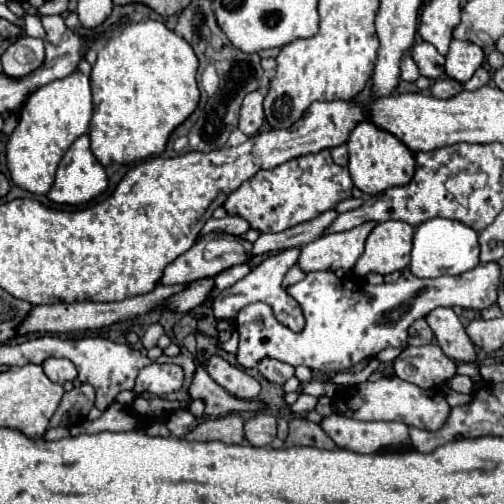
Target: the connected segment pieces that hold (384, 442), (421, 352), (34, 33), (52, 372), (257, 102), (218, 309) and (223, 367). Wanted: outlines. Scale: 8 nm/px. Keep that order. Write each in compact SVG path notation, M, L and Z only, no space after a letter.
M338 413L324 417L320 427L342 449L356 453L378 453L410 445L408 425L400 422L356 421Z
M438 345L406 347L394 359L394 373L422 389L438 387L456 375L456 363Z
M26 15L24 17L24 33L28 37L38 37L38 39L42 39L46 35L44 27L42 27L42 23L40 23L40 19L36 15Z
M50 357L42 363L44 367L44 373L50 381L58 383L58 385L64 385L66 381L74 381L76 379L76 367L72 361L68 359L56 359L56 357Z
M252 91L244 97L242 109L240 109L240 131L244 135L254 135L260 125L264 123L264 109L262 109L262 95L258 91Z
M292 247L292 249L284 249L280 251L278 255L270 255L266 257L258 267L254 267L244 279L240 279L238 283L234 283L232 287L224 289L212 303L212 309L214 309L214 317L218 321L222 319L234 319L238 315L238 311L248 305L248 303L254 303L254 301L262 301L262 303L268 303L274 311L274 317L284 325L284 327L290 327L294 333L298 333L300 329L304 329L304 315L300 313L300 305L296 305L296 301L280 287L286 271L298 261L300 257L300 249L298 247Z
M218 355L208 359L206 371L218 385L222 385L228 393L240 399L256 399L260 393L260 383L252 375L248 375L244 369L230 365L226 359Z

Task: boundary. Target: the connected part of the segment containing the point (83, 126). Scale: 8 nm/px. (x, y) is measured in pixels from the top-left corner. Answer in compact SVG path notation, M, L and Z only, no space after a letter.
M80 71L34 91L24 103L18 117L18 125L6 145L8 171L12 181L34 195L48 193L54 183L54 175L62 155L80 135L88 131L88 113L92 115L90 79Z

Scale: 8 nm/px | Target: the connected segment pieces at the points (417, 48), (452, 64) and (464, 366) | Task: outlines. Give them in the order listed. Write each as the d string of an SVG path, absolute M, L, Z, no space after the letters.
M426 41L420 45L414 45L412 59L420 69L420 75L424 75L428 79L438 79L444 73L444 57L436 51L434 45L430 45Z
M454 39L446 55L446 75L464 83L474 75L474 71L482 65L482 61L484 51L476 43Z
M462 363L457 366L457 374L466 375L472 381L481 381L482 377L479 374L479 367L475 363Z

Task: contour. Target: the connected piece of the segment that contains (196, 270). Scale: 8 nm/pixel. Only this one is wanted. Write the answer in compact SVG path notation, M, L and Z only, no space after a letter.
M218 233L202 237L194 247L190 247L186 253L176 257L168 269L164 269L164 277L160 277L160 285L176 285L176 283L192 283L204 277L214 277L216 273L224 271L226 265L223 265L222 256L206 261L204 259L204 247L208 239L218 237Z

